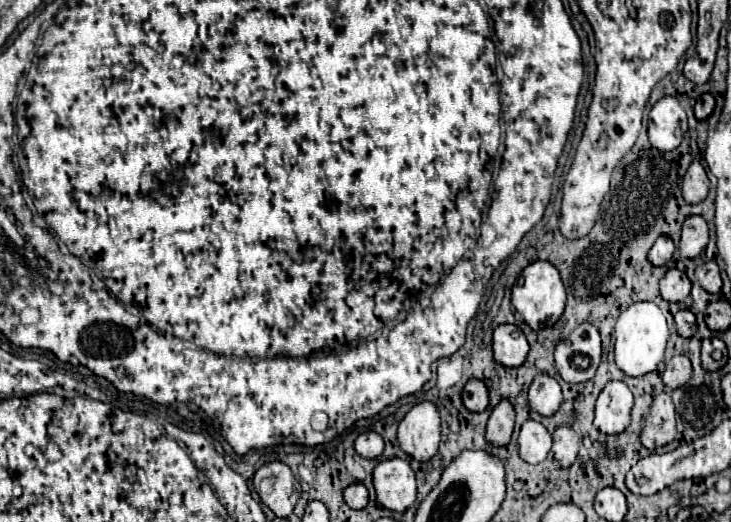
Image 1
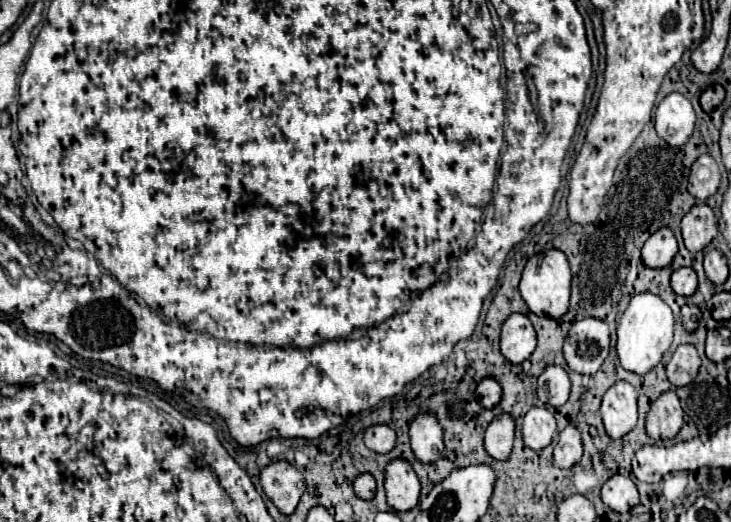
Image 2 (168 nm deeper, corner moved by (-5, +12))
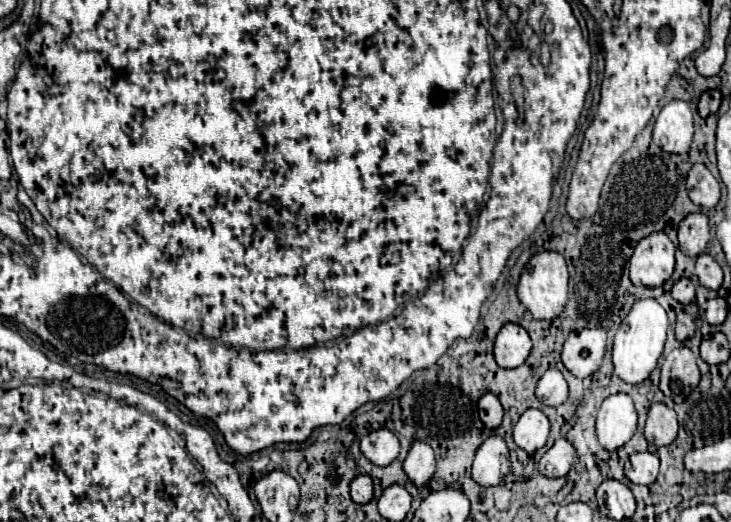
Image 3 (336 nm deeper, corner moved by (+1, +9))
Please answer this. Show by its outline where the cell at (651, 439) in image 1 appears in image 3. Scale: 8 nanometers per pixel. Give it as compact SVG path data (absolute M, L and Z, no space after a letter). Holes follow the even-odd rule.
M654 403L648 411L644 437L654 443L656 447L670 445L678 435L678 421L674 409L666 407L664 403Z

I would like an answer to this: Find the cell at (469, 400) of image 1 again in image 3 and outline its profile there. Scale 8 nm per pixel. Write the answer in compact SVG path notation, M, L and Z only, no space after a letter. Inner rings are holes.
M484 393L482 399L478 401L478 411L480 411L480 419L488 429L496 429L502 423L502 405L498 401L496 395L492 393Z

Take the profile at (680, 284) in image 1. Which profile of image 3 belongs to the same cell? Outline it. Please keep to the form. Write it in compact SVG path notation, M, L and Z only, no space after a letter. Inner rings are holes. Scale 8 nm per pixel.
M678 279L672 287L672 297L684 305L694 301L694 283L690 279Z

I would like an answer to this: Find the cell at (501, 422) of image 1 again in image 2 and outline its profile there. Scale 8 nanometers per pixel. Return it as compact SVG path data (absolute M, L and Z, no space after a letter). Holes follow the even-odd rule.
M508 414L498 416L486 430L484 448L494 460L508 460L514 442L514 422Z

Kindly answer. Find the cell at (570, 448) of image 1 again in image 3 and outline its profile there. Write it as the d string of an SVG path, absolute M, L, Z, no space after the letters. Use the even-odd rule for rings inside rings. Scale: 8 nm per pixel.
M560 437L560 439L556 439L556 443L544 453L544 457L542 457L540 463L538 463L538 469L540 469L540 473L546 475L546 477L564 477L564 475L570 471L572 463L574 463L574 457L576 457L574 445L572 445L568 439Z

